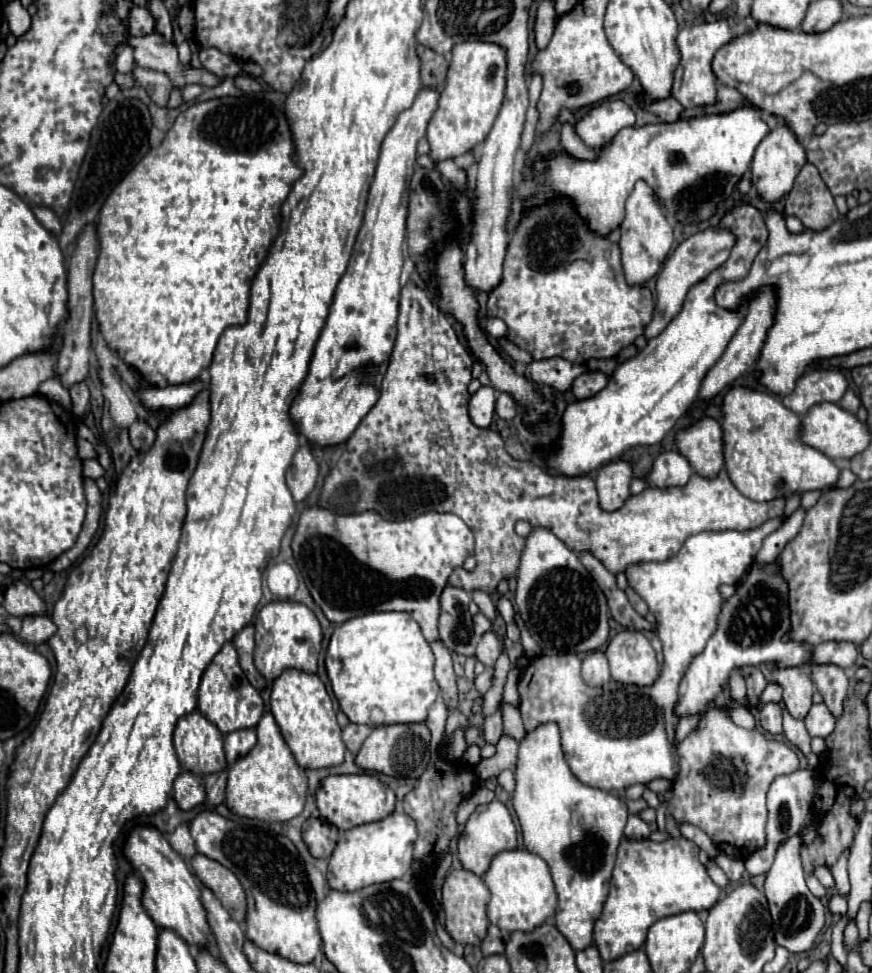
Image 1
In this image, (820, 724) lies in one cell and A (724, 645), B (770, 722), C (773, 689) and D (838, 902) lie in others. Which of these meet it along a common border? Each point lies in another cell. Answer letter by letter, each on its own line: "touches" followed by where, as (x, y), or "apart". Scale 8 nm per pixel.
A: touches (829, 709)
B: apart
C: apart
D: apart

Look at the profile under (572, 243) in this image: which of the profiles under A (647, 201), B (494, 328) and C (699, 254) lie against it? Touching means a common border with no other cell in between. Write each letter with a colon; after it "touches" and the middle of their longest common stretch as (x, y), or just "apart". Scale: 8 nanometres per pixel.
A: touches (623, 270)
B: touches (503, 321)
C: touches (651, 319)

